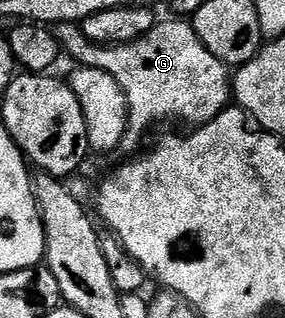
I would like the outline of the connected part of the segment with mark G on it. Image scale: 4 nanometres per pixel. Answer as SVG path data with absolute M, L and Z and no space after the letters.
M173 19L177 21L159 21L157 25L143 35L142 39L133 40L129 44L104 46L97 45L87 39L82 33L81 27L76 22L54 22L52 31L56 41L61 45L62 52L71 57L82 68L107 71L117 83L124 89L125 98L128 101L128 127L125 128L124 137L117 145L115 152L98 153L91 151L84 157L78 169L78 176L94 183L103 181L109 172L116 168L119 159L128 160L136 156L142 150L143 133L149 130L155 123L161 121L181 121L189 123L191 127L200 127L209 124L218 115L228 108L232 96L232 80L228 66L212 55L199 39L192 24L185 19Z

